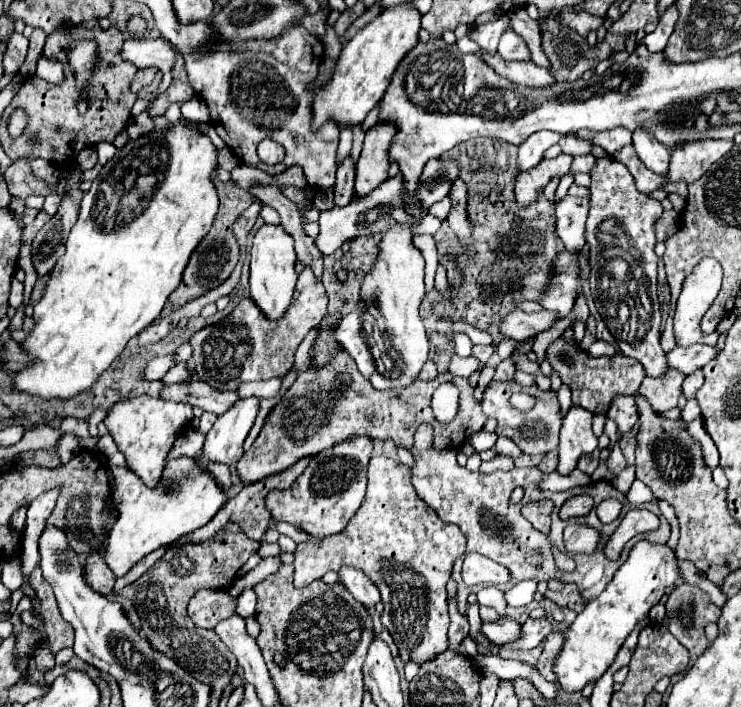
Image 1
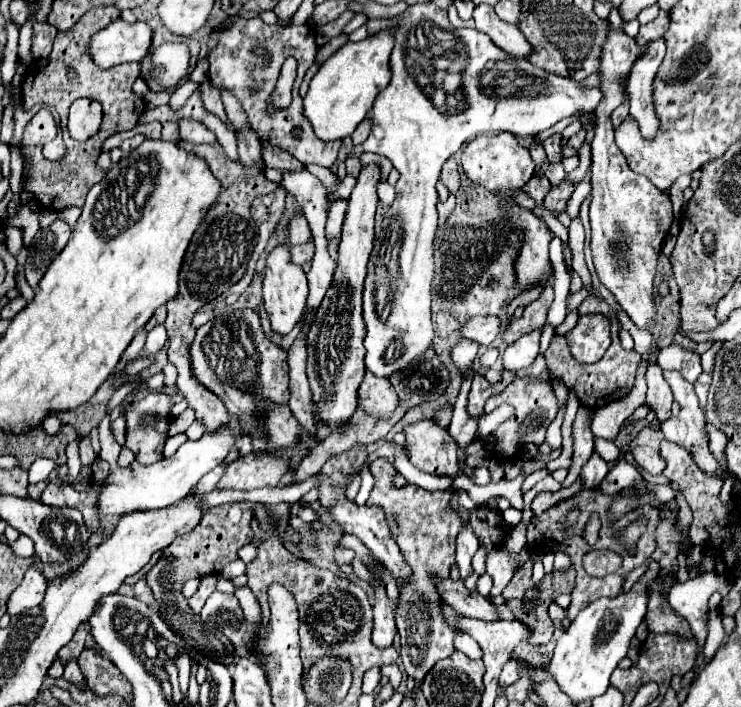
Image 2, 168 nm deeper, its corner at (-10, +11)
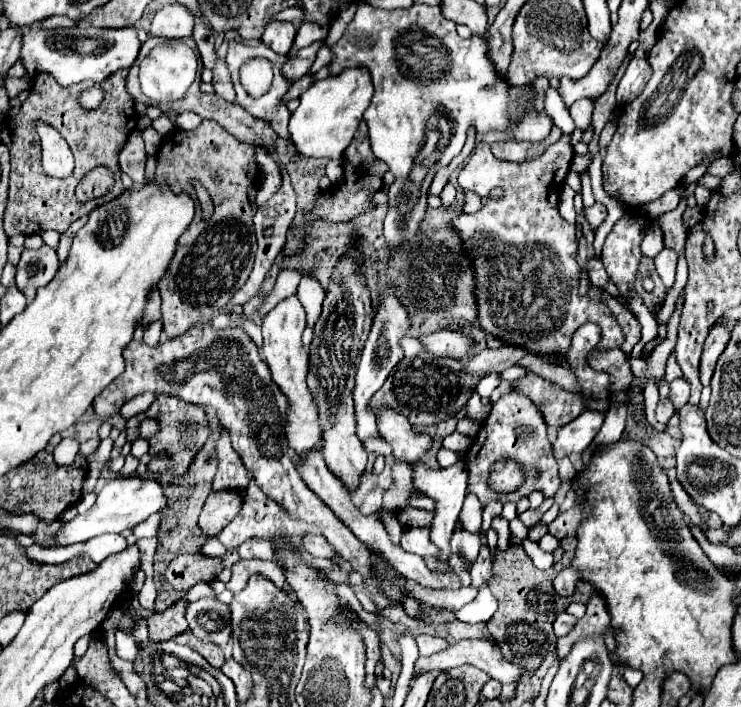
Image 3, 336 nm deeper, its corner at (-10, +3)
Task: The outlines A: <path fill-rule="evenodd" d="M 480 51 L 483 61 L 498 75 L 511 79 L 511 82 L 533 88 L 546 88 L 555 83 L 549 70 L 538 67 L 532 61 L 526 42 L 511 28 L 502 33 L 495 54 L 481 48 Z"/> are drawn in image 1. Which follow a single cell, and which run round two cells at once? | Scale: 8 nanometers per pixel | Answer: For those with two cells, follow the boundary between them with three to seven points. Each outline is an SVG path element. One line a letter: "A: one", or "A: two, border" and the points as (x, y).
A: two, border (497, 51), (506, 60), (530, 58)

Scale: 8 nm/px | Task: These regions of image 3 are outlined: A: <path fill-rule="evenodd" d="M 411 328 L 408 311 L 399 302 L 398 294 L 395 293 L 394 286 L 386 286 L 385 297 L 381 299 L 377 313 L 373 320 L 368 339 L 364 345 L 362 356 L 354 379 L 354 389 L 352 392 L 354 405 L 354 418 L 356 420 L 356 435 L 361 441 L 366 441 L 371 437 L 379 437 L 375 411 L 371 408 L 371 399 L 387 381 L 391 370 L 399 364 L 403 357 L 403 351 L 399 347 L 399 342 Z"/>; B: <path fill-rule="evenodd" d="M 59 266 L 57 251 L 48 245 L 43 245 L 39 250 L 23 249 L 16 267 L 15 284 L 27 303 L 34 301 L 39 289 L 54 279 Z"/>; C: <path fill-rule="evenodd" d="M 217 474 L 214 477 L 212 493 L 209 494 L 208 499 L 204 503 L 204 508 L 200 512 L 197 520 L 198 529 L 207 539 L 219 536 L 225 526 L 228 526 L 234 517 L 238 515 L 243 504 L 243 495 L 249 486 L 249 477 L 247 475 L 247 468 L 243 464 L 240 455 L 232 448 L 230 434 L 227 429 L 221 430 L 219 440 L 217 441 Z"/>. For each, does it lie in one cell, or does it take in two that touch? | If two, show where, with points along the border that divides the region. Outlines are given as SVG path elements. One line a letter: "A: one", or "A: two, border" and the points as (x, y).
A: one
B: one
C: two, border (212, 491), (227, 489), (237, 491), (242, 495)

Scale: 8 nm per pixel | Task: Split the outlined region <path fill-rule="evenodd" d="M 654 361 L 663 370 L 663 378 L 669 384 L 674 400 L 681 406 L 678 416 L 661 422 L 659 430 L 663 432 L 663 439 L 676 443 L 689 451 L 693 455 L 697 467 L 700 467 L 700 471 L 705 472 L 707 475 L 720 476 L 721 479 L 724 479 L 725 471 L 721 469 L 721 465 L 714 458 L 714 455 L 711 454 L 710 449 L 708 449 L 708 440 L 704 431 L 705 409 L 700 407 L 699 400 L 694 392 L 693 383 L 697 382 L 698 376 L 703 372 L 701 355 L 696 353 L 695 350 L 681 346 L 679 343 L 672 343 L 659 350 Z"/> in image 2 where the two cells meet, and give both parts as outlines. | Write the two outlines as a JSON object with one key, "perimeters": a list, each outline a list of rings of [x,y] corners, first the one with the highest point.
{"perimeters":[[[[672,343],[659,350],[654,361],[663,371],[680,371],[685,380],[691,383],[697,382],[703,372],[701,355],[679,343]]],[[[663,371],[663,378],[669,384],[674,400],[681,406],[678,416],[661,422],[659,430],[663,432],[663,439],[676,443],[689,451],[693,455],[697,467],[700,467],[700,471],[705,472],[707,475],[720,476],[721,479],[724,479],[725,471],[721,469],[721,465],[714,458],[714,455],[711,454],[710,449],[708,449],[708,440],[704,431],[705,409],[699,405],[693,383],[685,380],[680,371]]]]}

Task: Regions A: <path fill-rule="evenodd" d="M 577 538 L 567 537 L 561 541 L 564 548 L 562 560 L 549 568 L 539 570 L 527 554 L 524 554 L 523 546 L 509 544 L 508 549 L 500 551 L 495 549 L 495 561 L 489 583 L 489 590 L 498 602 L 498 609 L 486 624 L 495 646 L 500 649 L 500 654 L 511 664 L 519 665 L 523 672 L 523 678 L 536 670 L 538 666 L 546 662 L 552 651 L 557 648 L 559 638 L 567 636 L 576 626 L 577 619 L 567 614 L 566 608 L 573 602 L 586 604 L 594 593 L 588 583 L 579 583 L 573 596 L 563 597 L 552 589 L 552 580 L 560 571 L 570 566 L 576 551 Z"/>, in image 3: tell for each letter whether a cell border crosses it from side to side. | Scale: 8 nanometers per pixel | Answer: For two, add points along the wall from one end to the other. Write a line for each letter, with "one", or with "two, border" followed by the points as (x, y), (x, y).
A: two, border (565, 611), (552, 623), (552, 630), (558, 639)

